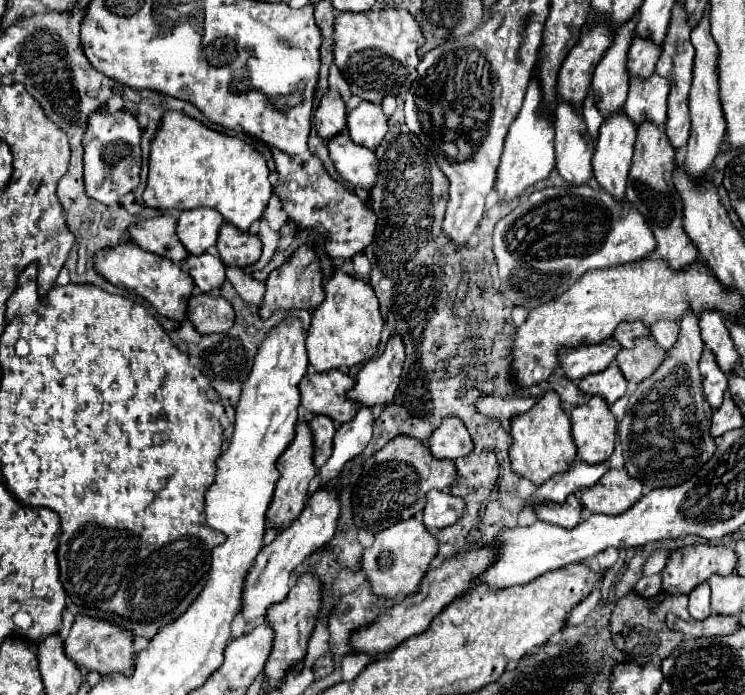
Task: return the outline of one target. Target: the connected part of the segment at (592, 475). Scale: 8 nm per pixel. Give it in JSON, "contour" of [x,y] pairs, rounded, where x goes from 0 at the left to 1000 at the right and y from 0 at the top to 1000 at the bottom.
{"contour":[[[774,660],[764,678],[748,681],[748,686],[740,686],[737,692],[732,692],[732,698],[726,698],[718,706],[718,712],[707,721],[707,727],[718,727],[729,718],[756,724],[761,718],[761,712],[774,709],[780,701],[799,698],[815,675],[817,675],[817,663],[812,663],[807,669],[791,669],[791,666],[783,666]]]}

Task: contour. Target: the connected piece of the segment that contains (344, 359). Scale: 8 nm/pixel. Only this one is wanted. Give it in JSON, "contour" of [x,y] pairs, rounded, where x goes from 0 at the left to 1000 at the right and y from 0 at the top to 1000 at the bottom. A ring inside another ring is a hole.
{"contour":[[[450,393],[436,407],[436,424],[436,433],[426,442],[426,447],[420,447],[420,459],[412,476],[415,522],[423,528],[423,534],[442,534],[501,517],[511,488],[514,456],[509,450],[509,436],[498,410],[487,401]],[[450,427],[458,427],[458,436],[450,436]]]}

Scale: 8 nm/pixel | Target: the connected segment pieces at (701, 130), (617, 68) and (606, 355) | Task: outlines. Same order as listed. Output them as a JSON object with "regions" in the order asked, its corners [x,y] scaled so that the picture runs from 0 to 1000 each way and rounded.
{"regions":[[[[952,7],[946,10],[946,30],[936,36],[928,47],[928,62],[933,68],[933,96],[930,96],[930,125],[925,134],[925,163],[928,163],[928,197],[922,206],[919,223],[919,246],[930,252],[930,258],[941,260],[965,220],[965,209],[973,197],[973,168],[968,163],[968,140],[962,134],[962,62],[952,47]]],[[[852,24],[844,30],[844,36],[839,36],[839,42],[834,42],[834,47],[828,47],[823,65],[812,73],[809,85],[799,96],[796,131],[809,168],[831,160],[842,140],[844,105],[839,105],[839,82],[850,59],[850,36],[855,36]]],[[[812,488],[807,496],[777,496],[774,502],[753,502],[750,528],[758,542],[777,548],[791,537],[804,537],[834,505],[834,496],[826,488]]]]}

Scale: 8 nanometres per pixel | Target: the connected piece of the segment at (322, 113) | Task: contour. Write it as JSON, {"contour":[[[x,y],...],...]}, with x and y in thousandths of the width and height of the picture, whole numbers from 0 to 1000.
{"contour":[[[442,128],[434,140],[431,140],[431,148],[423,160],[423,183],[426,183],[426,191],[428,197],[434,197],[436,203],[450,197],[452,191],[458,191],[466,180],[466,157],[463,157],[463,148],[458,142],[458,137],[447,128]]]}

